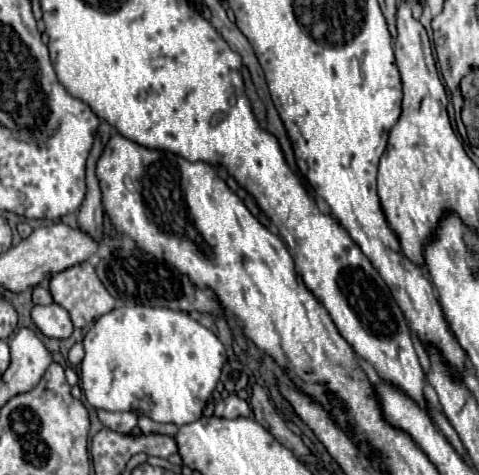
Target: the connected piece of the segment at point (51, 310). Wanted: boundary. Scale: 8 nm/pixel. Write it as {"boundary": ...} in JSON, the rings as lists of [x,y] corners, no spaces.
{"boundary":[[[50,303],[50,305],[36,305],[30,313],[36,329],[52,339],[66,339],[72,333],[72,321],[70,315],[64,307],[60,307],[58,303]]]}

